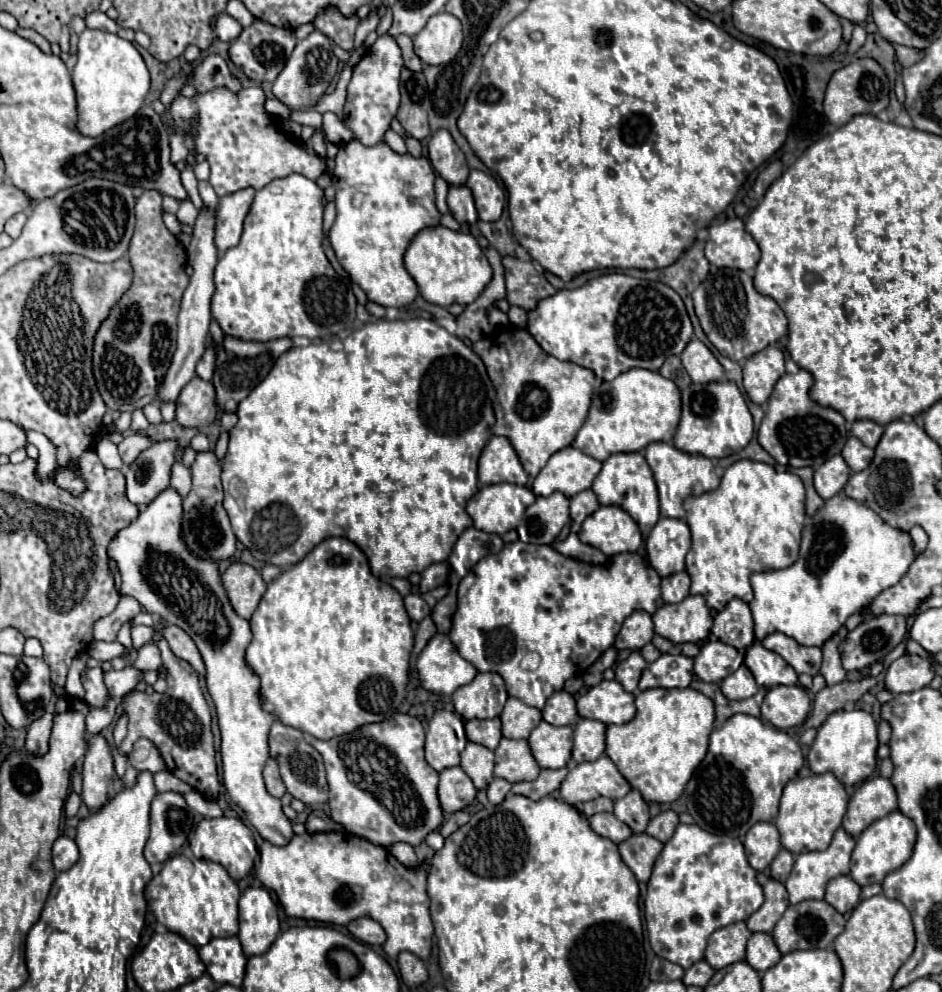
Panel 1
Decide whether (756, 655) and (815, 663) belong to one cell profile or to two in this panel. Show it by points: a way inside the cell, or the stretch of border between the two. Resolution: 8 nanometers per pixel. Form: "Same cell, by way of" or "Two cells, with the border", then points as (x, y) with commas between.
Two cells, with the border (761, 641), (761, 644), (767, 650), (772, 650), (779, 654), (779, 656), (782, 656), (799, 675)

